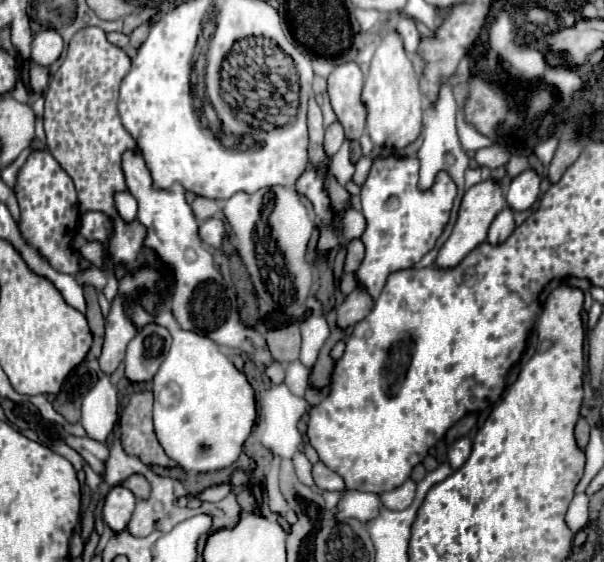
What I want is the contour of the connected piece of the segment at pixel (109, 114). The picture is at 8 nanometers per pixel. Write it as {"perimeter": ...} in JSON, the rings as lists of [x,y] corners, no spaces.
{"perimeter":[[[89,26],[79,30],[69,42],[61,68],[49,82],[43,114],[49,152],[73,178],[79,196],[79,210],[101,210],[109,214],[115,226],[115,234],[111,238],[111,254],[125,266],[137,258],[145,238],[145,228],[137,220],[131,224],[123,222],[113,206],[113,194],[117,190],[125,190],[121,154],[125,150],[135,150],[137,146],[121,124],[121,116],[117,112],[119,84],[129,70],[131,60],[127,52],[119,46],[113,46],[101,28]]]}

